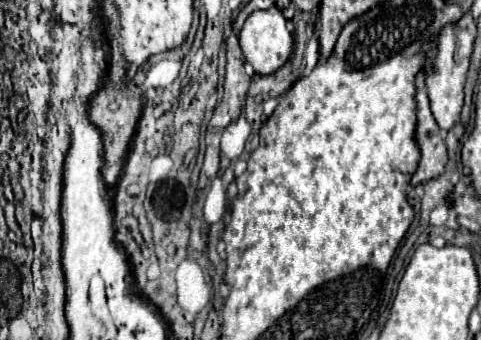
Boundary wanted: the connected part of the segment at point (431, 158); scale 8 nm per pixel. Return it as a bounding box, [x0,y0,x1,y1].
[412,69,448,185]

